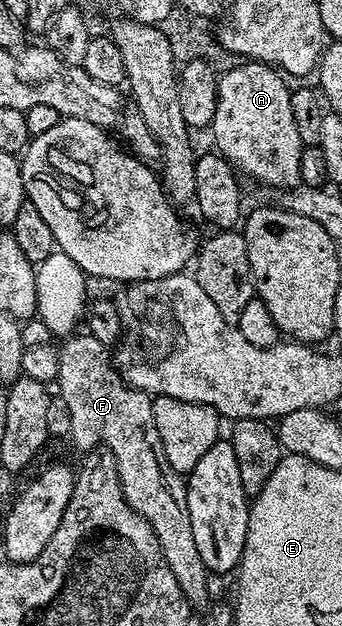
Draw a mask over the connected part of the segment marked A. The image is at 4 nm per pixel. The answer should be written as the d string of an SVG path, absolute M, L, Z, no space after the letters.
M240 61L237 67L229 69L225 75L219 76L216 88L218 101L214 109L214 117L210 134L216 142L215 150L223 155L241 176L249 175L256 183L264 187L273 187L276 193L289 191L301 185L300 166L305 145L298 137L298 125L294 125L294 109L290 109L292 91L287 87L285 76L259 61Z

